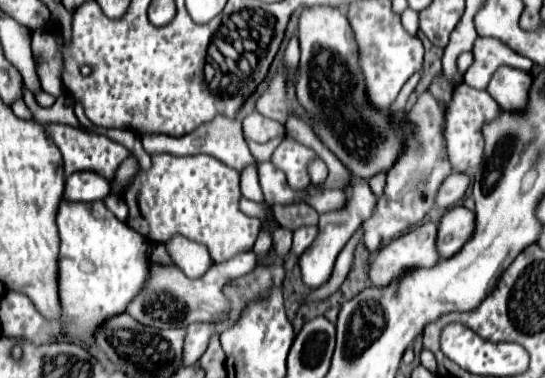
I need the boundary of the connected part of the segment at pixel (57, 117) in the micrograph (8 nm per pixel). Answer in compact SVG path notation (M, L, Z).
M22 85L22 91L24 91L24 101L28 105L28 109L32 111L32 115L40 121L40 123L66 123L66 125L74 125L74 127L80 127L76 115L74 115L74 99L70 93L64 93L60 99L56 99L56 103L50 107L50 109L44 109L40 107L36 101L34 101L34 95L32 91Z

